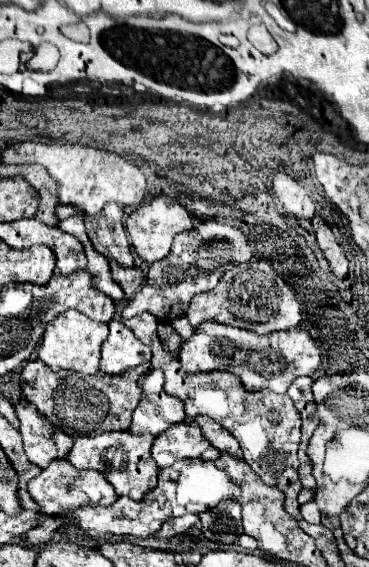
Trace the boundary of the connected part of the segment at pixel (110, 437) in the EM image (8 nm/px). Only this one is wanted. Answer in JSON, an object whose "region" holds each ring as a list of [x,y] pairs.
{"region":[[[106,432],[100,436],[80,436],[74,440],[68,460],[80,470],[92,468],[104,474],[106,480],[110,480],[110,484],[114,486],[118,496],[142,500],[156,486],[156,480],[158,480],[158,466],[150,456],[152,442],[154,438],[148,432],[140,436],[134,436],[130,432]]]}

